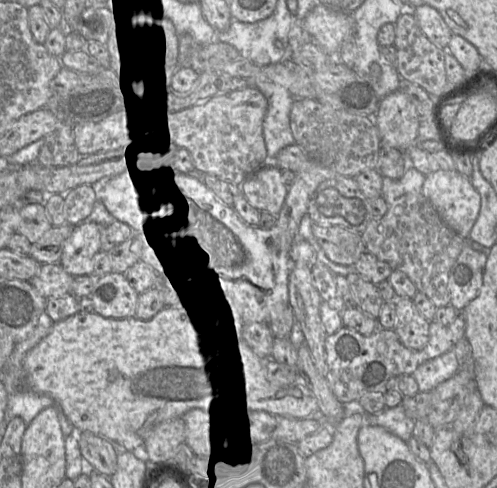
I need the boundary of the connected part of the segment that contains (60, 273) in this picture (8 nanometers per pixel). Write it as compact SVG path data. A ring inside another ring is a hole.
M60 264L41 265L31 284L46 299L71 295L72 280Z

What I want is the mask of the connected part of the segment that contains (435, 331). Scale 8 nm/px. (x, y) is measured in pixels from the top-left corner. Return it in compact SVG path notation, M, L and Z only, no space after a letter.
M430 322L428 343L418 351L405 347L394 329L378 328L375 333L366 336L353 329L342 327L328 335L325 340L326 378L338 401L344 405L351 401L358 401L368 392L385 393L390 379L412 375L422 364L450 351L453 343L449 329L440 323Z

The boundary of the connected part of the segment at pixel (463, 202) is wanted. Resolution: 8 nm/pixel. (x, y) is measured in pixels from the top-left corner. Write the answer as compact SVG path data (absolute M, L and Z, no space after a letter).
M456 171L434 172L426 175L420 193L429 200L446 225L463 238L468 238L481 206L480 194L469 177Z

